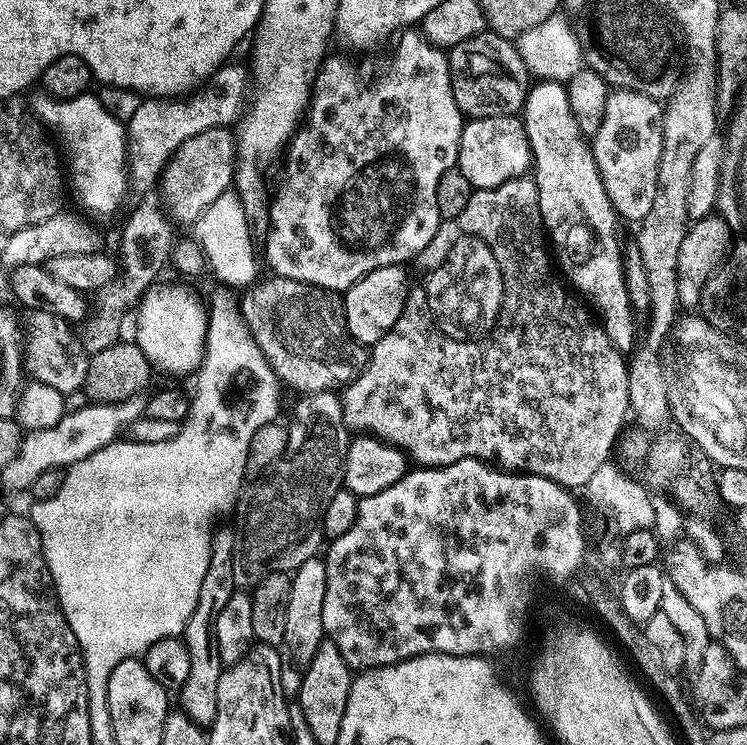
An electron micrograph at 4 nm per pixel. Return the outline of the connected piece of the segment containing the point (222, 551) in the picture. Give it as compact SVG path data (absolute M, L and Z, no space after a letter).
M217 527L212 533L210 546L210 566L206 570L206 578L202 578L202 590L198 594L198 602L194 606L194 614L190 614L188 624L182 633L184 645L190 650L190 674L186 682L178 689L179 707L195 724L211 725L216 707L218 706L218 678L222 665L218 658L218 646L214 626L218 622L218 614L222 606L237 591L234 582L234 550L236 549L236 534L231 527Z

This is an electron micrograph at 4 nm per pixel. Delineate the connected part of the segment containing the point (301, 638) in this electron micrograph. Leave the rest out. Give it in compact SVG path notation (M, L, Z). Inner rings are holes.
M314 555L298 570L291 573L290 607L286 609L286 638L282 638L279 646L280 677L285 694L299 693L302 678L306 678L306 670L310 670L310 662L318 646L326 639L322 622L322 602L326 602L326 566L319 555Z

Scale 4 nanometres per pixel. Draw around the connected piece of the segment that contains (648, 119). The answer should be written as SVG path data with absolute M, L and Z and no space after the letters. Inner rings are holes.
M628 88L609 91L602 126L598 126L598 134L590 140L606 194L610 194L616 214L624 222L644 221L650 206L654 206L664 133L664 108L660 102L655 96L631 92Z

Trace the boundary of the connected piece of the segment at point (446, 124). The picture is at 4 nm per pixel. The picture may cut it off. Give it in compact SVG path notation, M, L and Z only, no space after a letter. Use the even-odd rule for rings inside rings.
M420 30L401 31L396 42L392 61L365 88L364 76L352 60L328 58L316 69L310 84L306 119L291 137L286 159L298 162L302 154L314 160L320 132L330 144L324 150L328 152L328 160L350 160L350 164L346 164L346 184L350 186L346 188L346 198L332 198L330 202L304 202L284 192L274 194L278 204L270 204L267 209L268 237L264 240L264 248L262 244L262 260L272 267L275 275L340 294L370 274L370 270L391 264L404 266L407 260L408 263L415 261L439 230L442 221L438 214L438 178L442 178L446 170L457 167L458 146L466 117L458 110L458 102L454 102L447 55Z

